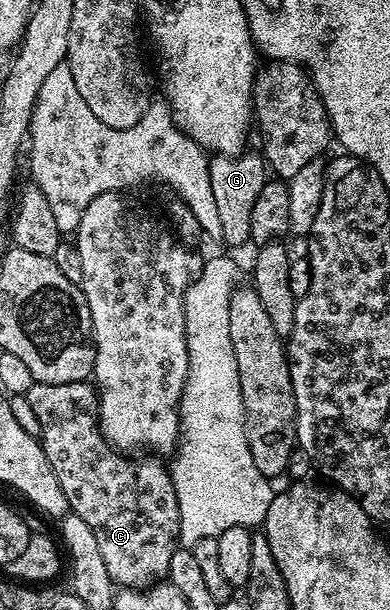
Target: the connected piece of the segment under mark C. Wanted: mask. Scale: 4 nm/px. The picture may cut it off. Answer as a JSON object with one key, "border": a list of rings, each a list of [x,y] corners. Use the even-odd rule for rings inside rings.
{"border":[[[91,382],[82,383],[38,383],[29,389],[26,398],[30,401],[30,409],[34,409],[34,417],[38,417],[40,426],[39,440],[41,447],[46,453],[46,461],[50,461],[50,469],[54,469],[54,477],[58,477],[58,485],[62,485],[62,493],[66,493],[66,501],[71,514],[82,517],[86,525],[94,533],[94,538],[98,540],[98,549],[102,553],[102,561],[106,564],[106,569],[110,572],[110,577],[117,588],[120,589],[147,589],[163,580],[170,569],[170,557],[181,546],[180,542],[180,514],[178,513],[178,493],[174,493],[174,481],[172,480],[171,470],[164,467],[159,458],[129,457],[121,453],[104,440],[104,434],[100,432],[100,397],[96,393],[96,388]]]}

